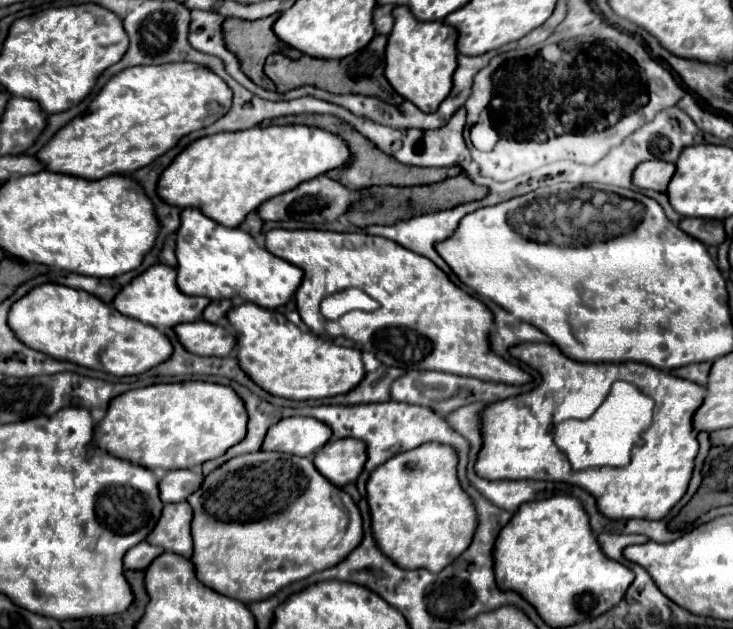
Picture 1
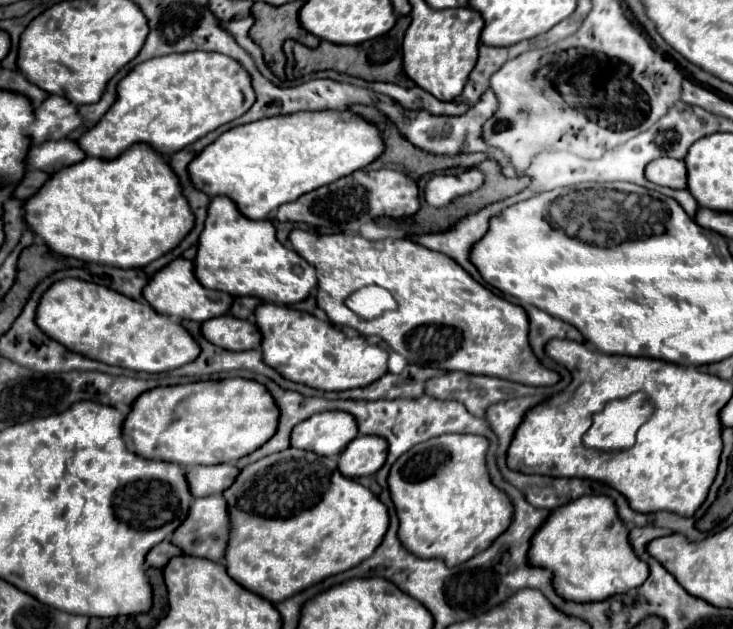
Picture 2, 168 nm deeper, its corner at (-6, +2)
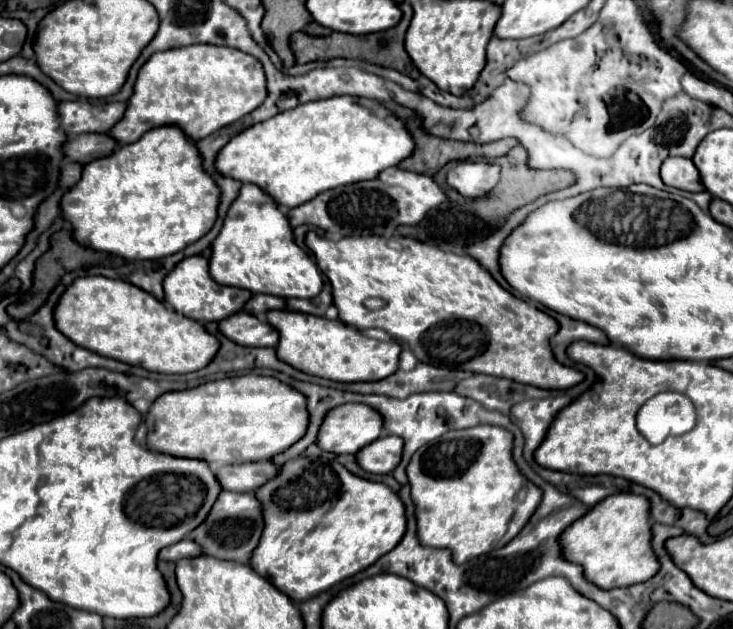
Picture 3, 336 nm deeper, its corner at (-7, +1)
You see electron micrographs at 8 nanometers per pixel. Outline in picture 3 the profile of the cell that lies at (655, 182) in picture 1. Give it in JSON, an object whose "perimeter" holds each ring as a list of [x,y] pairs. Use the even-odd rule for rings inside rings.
{"perimeter":[[[669,157],[661,165],[661,179],[665,185],[681,189],[681,191],[703,191],[699,181],[699,171],[691,159],[685,157]]]}

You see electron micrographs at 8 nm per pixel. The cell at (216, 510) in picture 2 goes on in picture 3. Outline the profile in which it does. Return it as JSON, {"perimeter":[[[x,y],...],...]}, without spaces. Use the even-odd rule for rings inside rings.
{"perimeter":[[[221,491],[221,495],[217,497],[217,503],[213,505],[213,511],[209,511],[209,515],[207,515],[207,521],[201,523],[195,531],[191,531],[189,537],[209,557],[247,563],[251,557],[251,551],[255,549],[255,545],[261,537],[261,529],[263,529],[263,519],[257,509],[259,509],[259,505],[257,505],[257,499],[253,497],[253,493]]]}

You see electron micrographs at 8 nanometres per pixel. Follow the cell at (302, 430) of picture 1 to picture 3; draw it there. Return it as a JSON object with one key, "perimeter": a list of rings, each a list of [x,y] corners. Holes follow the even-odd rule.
{"perimeter":[[[341,405],[325,415],[317,433],[317,447],[335,455],[357,453],[381,435],[381,417],[367,405]]]}

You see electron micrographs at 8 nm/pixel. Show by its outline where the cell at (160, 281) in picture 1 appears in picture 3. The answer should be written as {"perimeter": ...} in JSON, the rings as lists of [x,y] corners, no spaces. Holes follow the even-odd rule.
{"perimeter":[[[195,255],[179,261],[173,271],[165,277],[163,281],[163,291],[165,291],[165,303],[171,305],[177,313],[195,319],[195,321],[221,321],[237,311],[243,309],[243,305],[249,301],[251,293],[247,289],[237,289],[237,287],[225,287],[217,285],[209,277],[209,263],[205,257]]]}

